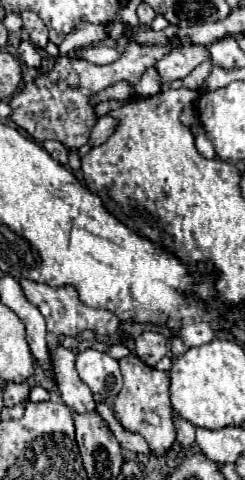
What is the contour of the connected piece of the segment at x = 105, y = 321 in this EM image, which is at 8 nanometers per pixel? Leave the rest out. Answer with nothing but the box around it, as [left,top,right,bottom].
[20,280,120,350]

